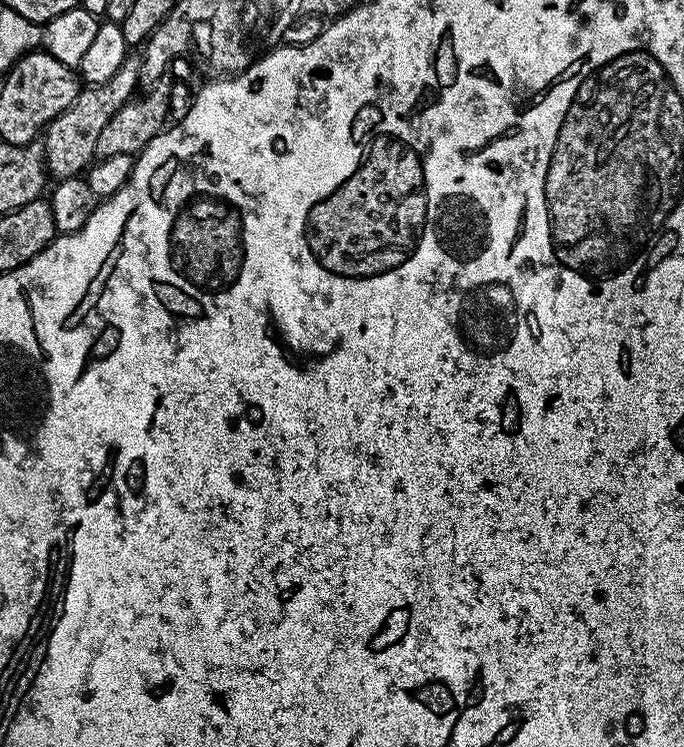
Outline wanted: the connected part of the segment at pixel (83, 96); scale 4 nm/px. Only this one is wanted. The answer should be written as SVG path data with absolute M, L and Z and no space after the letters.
M130 54L124 59L122 66L118 66L118 71L114 78L110 78L110 82L81 87L75 102L48 124L42 143L44 167L49 177L56 176L57 181L62 181L67 176L80 176L97 159L98 134L102 134L106 122L110 122L110 118L118 114L123 104L128 103L137 93L140 61L139 55Z

